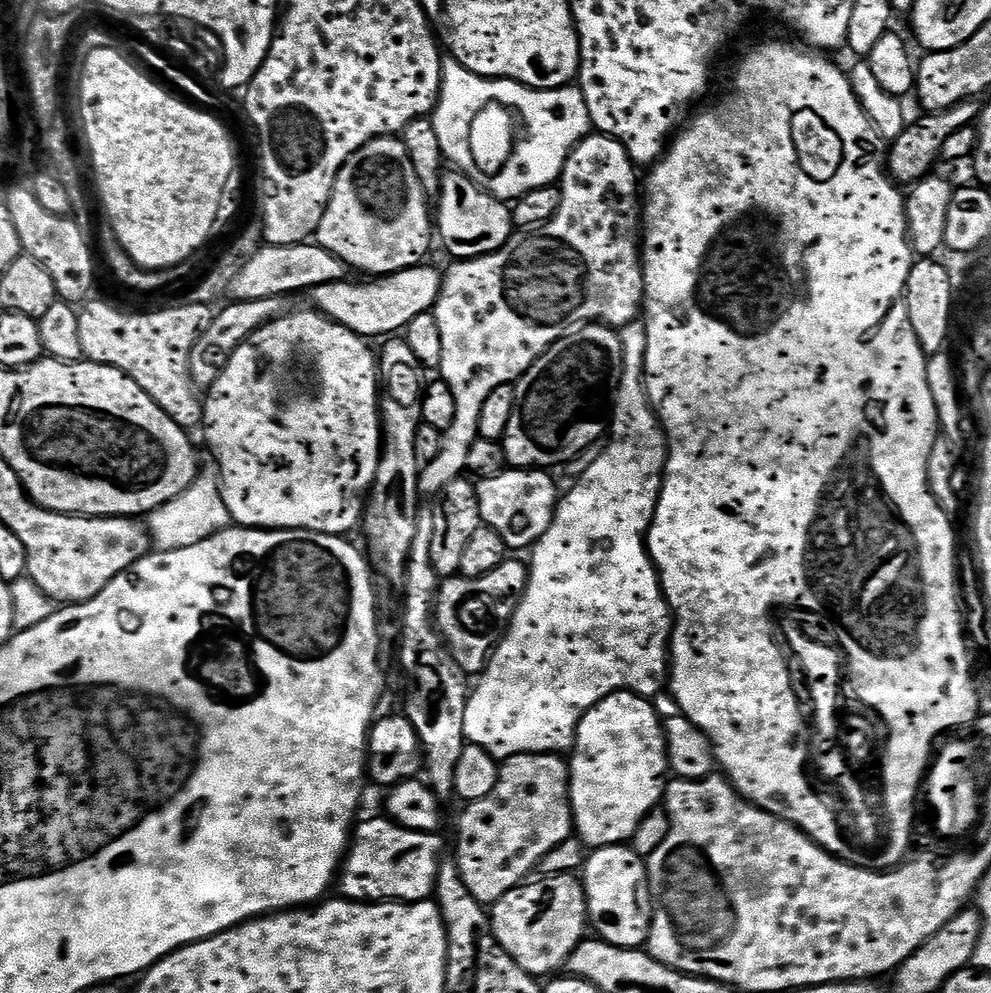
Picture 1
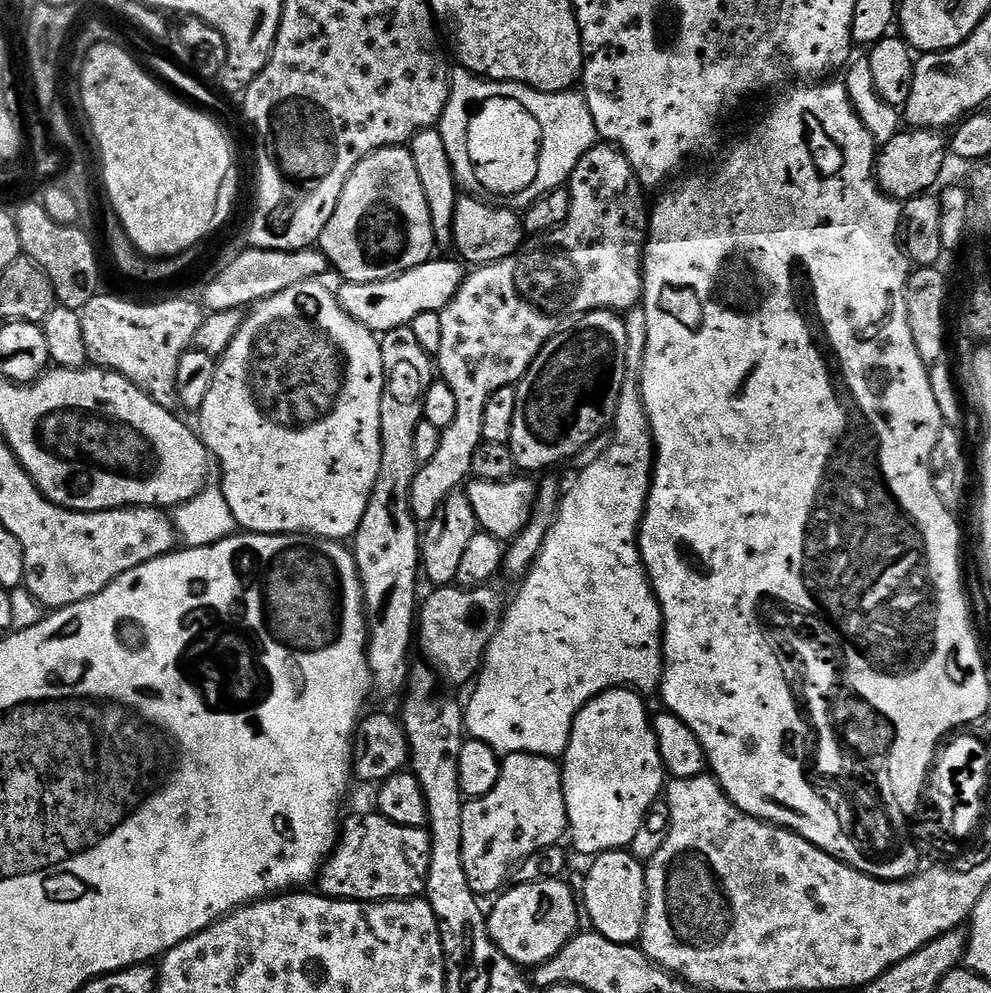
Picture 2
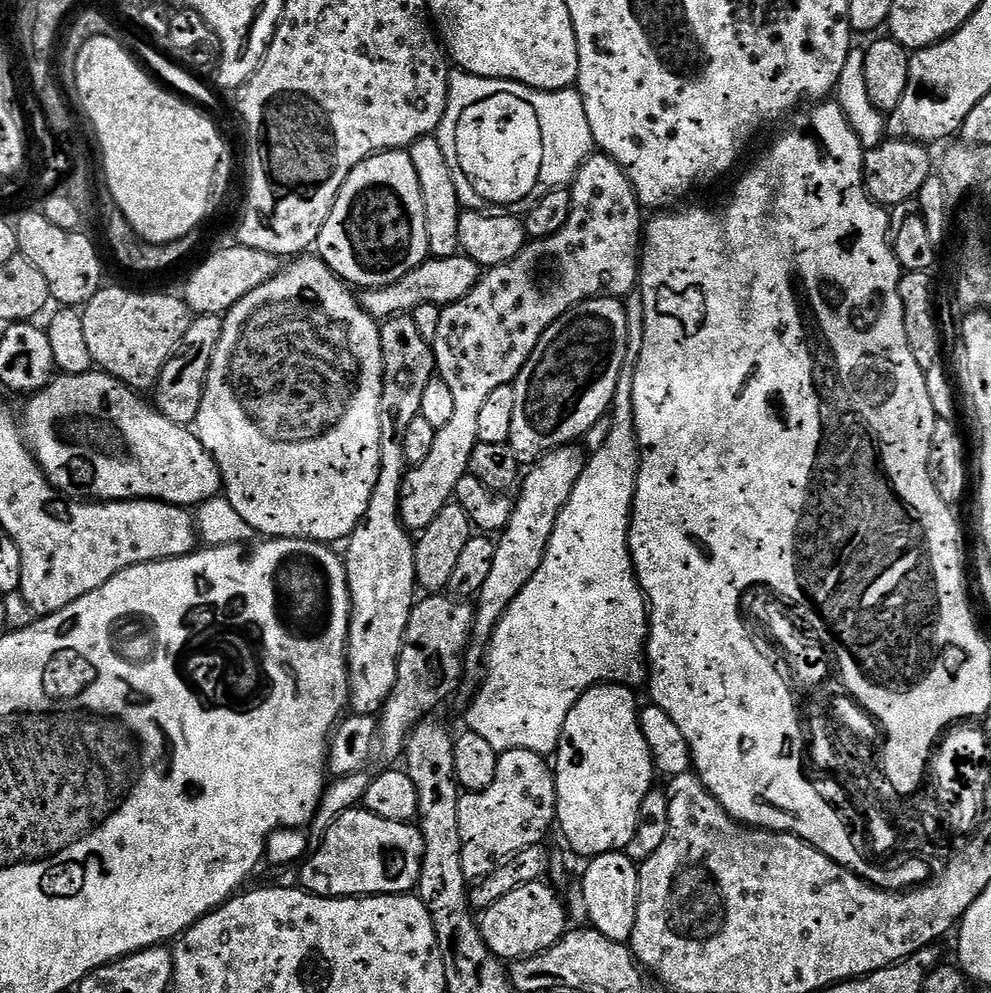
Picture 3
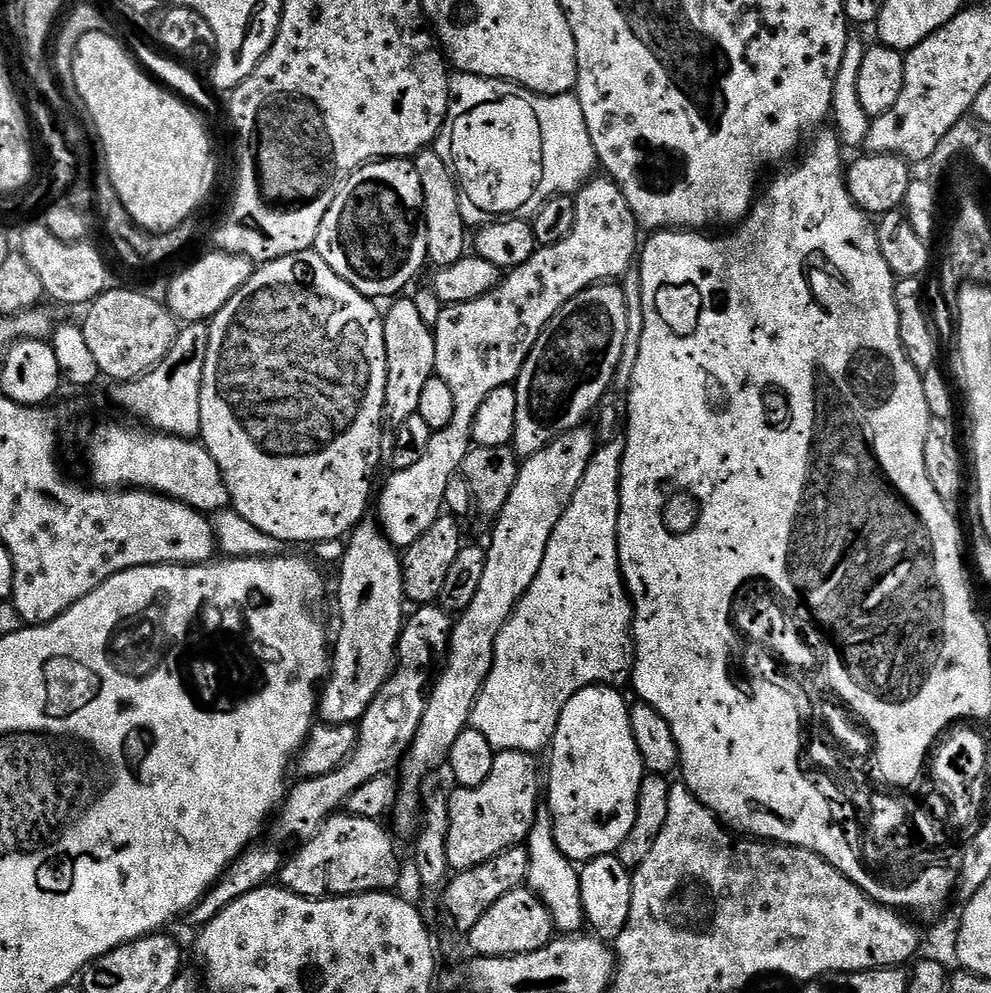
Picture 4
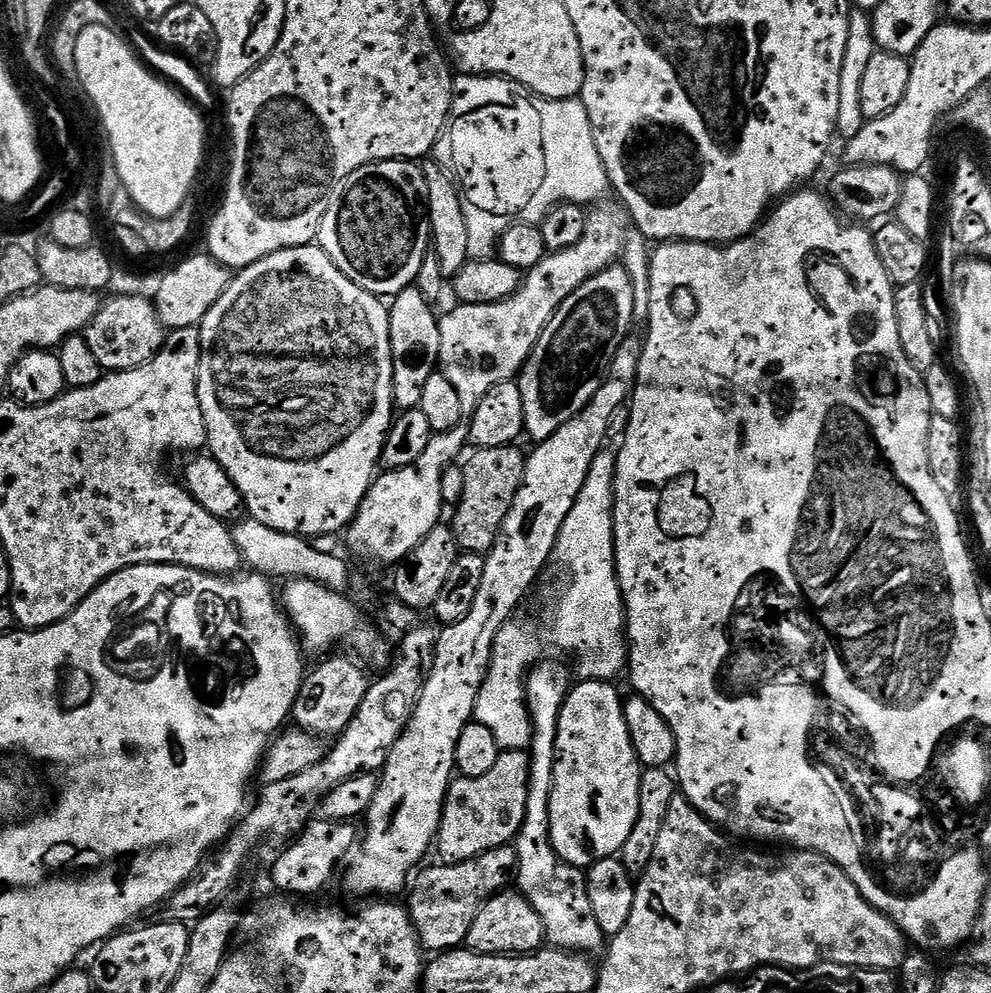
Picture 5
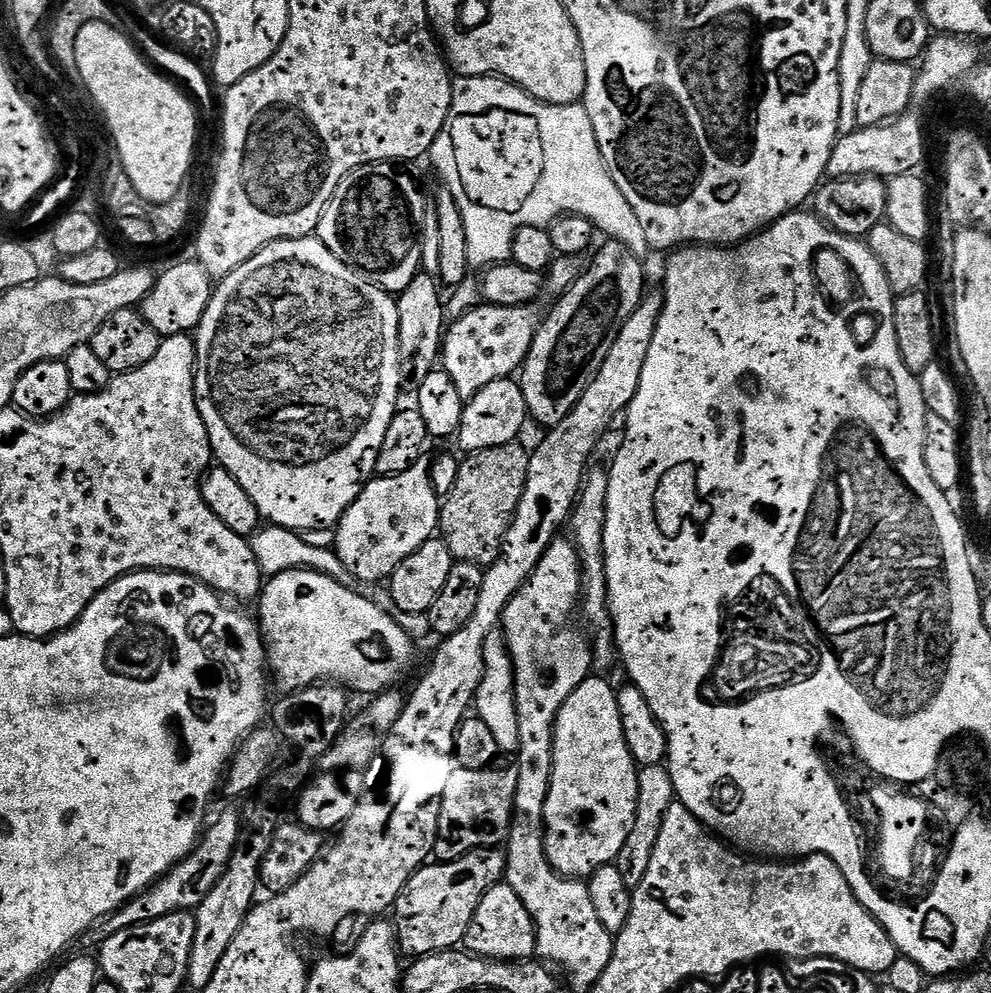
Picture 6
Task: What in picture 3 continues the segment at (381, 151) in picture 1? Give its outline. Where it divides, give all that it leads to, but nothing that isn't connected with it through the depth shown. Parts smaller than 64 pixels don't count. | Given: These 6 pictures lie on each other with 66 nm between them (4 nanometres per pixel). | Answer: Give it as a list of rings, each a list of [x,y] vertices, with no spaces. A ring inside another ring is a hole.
[[[404,150],[378,152],[354,166],[330,210],[330,218],[326,218],[326,226],[322,226],[322,234],[314,248],[319,259],[334,275],[360,290],[390,286],[406,278],[406,274],[429,259],[426,202],[422,202],[422,186],[418,184],[418,170],[414,170],[411,155]]]

